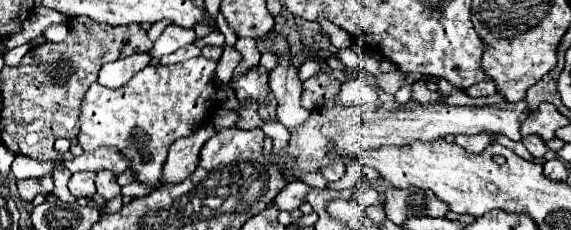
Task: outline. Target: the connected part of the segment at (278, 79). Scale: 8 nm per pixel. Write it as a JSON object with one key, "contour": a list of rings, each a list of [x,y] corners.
{"contour":[[[280,36],[280,44],[276,44],[276,52],[280,56],[280,64],[270,72],[272,94],[278,100],[278,122],[282,122],[288,130],[294,126],[302,126],[304,120],[310,118],[310,110],[302,108],[302,80],[298,78],[298,70],[292,66],[288,56],[288,44]]]}

